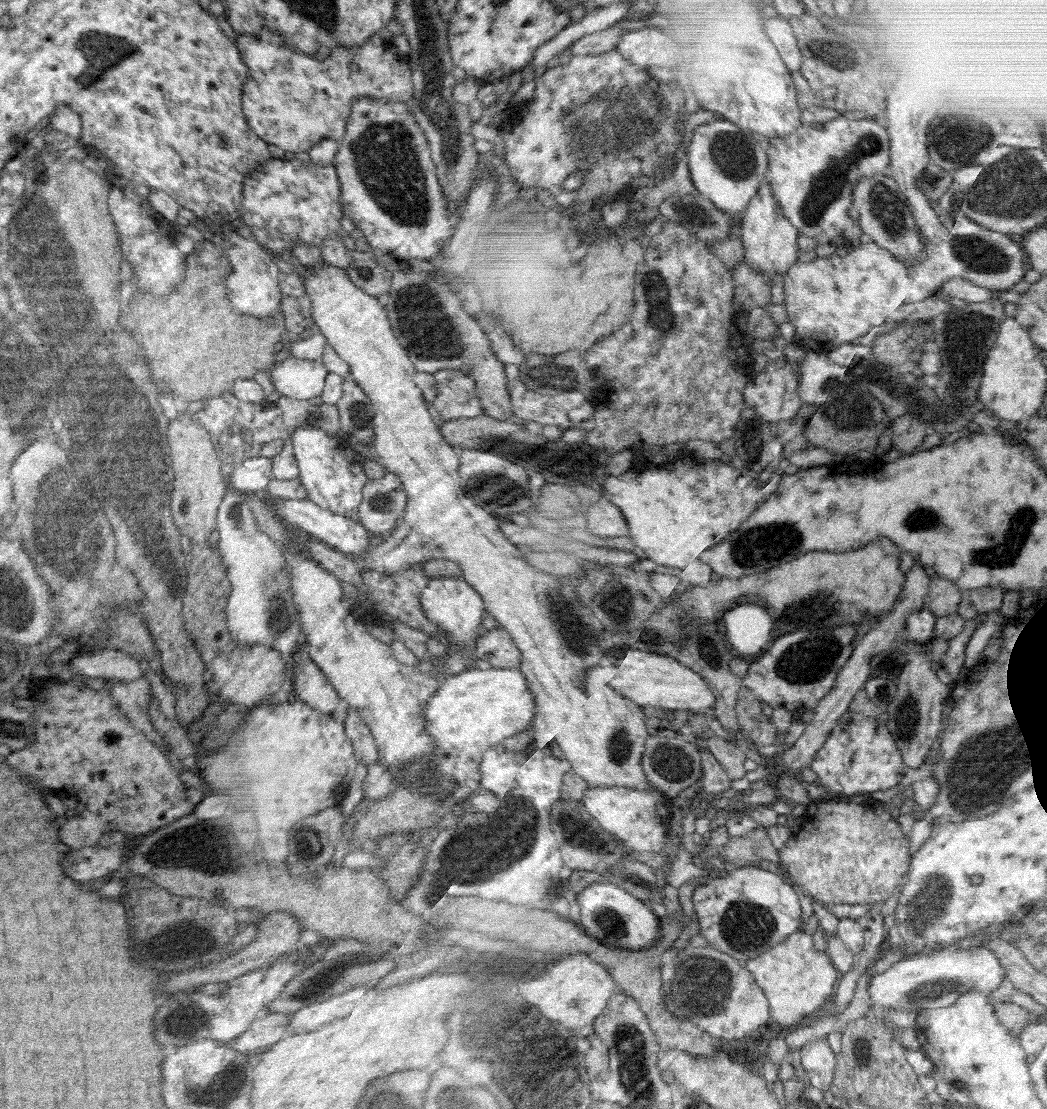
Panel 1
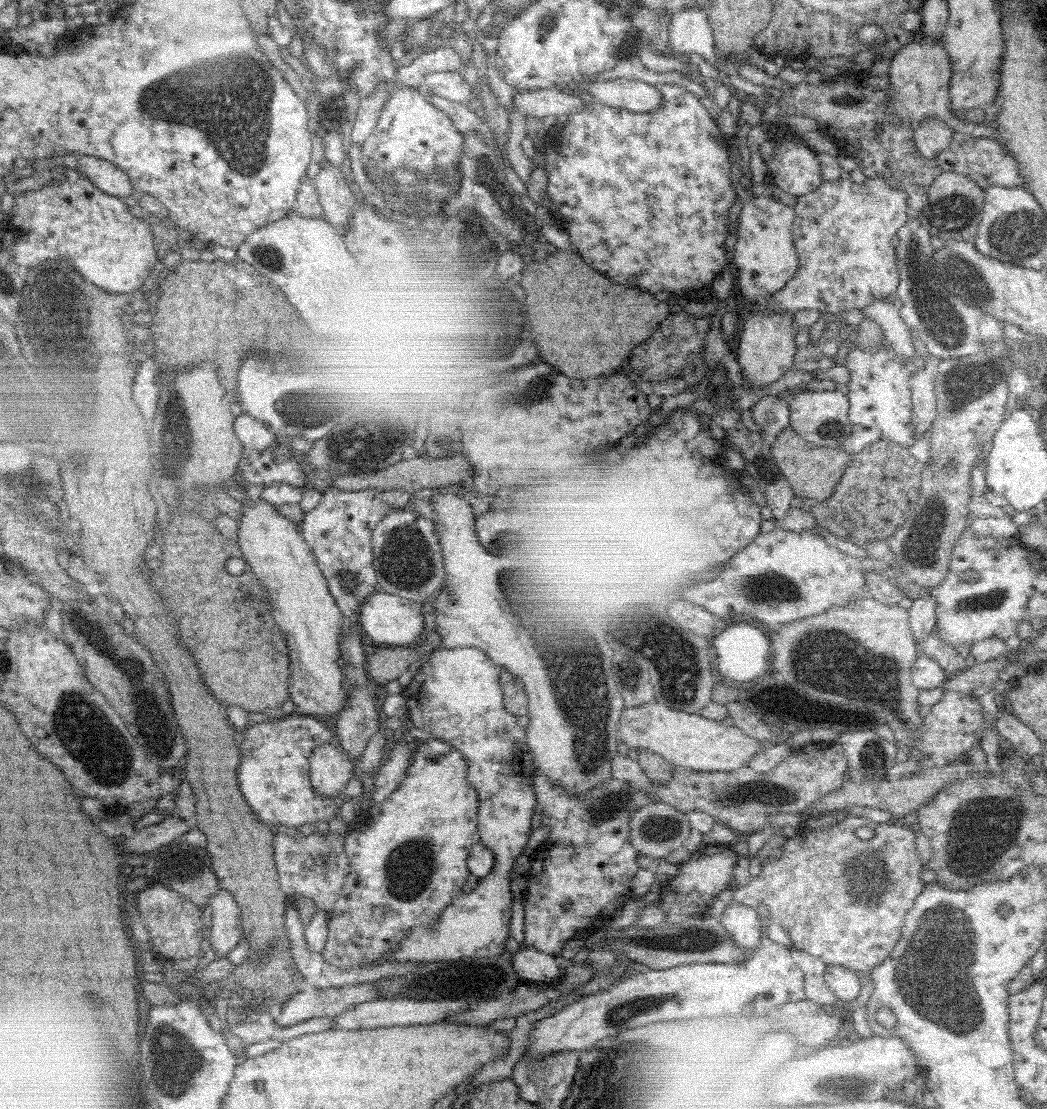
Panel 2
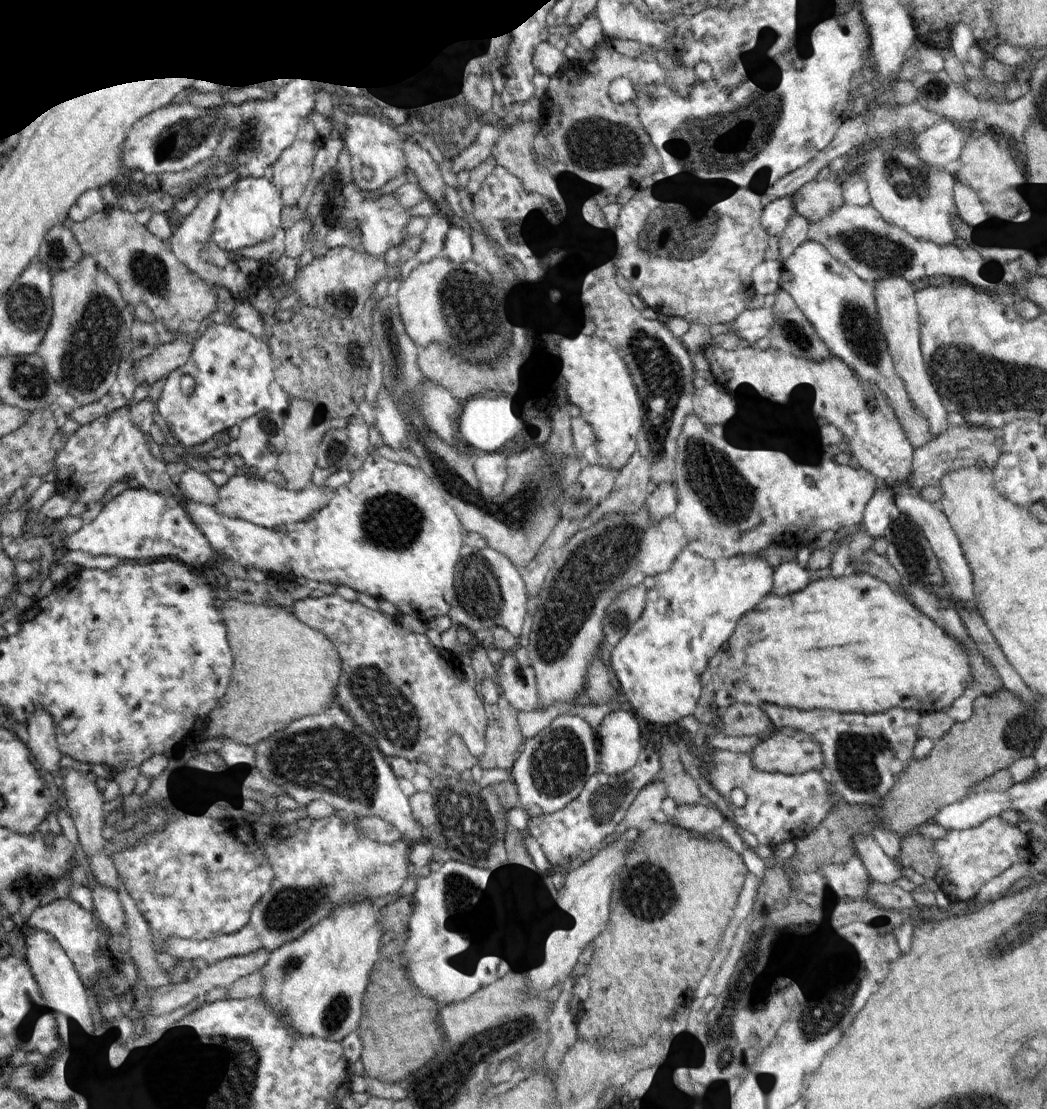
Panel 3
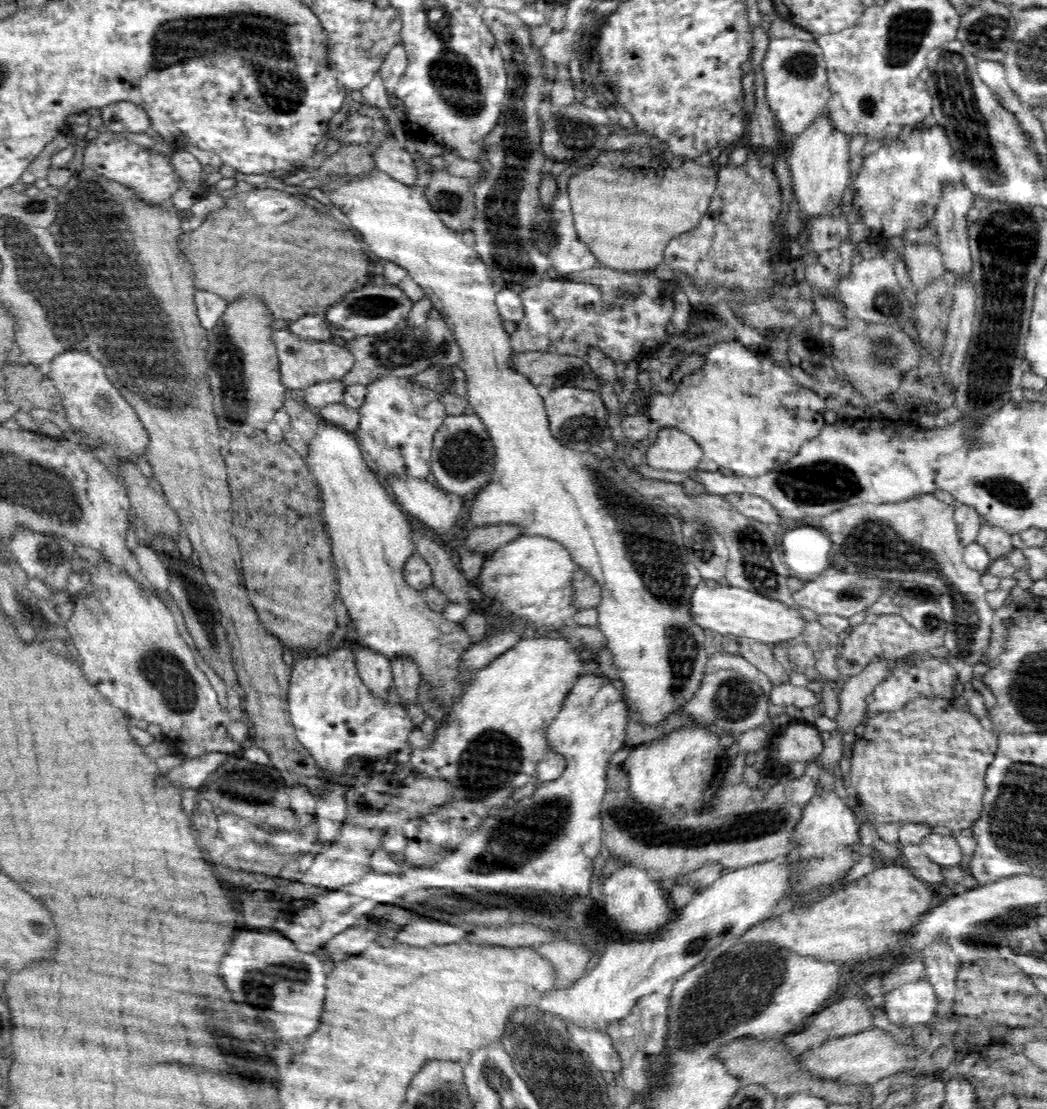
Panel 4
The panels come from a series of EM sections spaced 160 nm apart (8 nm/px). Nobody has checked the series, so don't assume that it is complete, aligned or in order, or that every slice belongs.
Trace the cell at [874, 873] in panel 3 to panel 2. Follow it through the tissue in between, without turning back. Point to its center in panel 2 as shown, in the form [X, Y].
[146, 842]

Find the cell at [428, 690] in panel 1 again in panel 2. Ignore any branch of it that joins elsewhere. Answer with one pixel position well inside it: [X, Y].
[283, 562]

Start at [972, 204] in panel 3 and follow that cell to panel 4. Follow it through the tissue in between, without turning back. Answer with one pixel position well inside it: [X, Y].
[913, 1003]

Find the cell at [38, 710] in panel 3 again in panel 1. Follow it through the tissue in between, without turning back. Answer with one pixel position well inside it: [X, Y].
[647, 48]

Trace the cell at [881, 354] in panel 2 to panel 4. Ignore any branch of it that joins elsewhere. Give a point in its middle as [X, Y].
[922, 263]

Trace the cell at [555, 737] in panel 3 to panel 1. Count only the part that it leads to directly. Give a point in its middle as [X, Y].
[385, 499]

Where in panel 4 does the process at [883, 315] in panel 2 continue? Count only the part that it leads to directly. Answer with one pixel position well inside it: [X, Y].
[951, 218]

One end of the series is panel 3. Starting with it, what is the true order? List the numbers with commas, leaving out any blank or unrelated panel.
3, 2, 4, 1

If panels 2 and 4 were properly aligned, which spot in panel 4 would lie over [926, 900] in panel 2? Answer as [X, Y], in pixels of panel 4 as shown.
[1001, 756]

